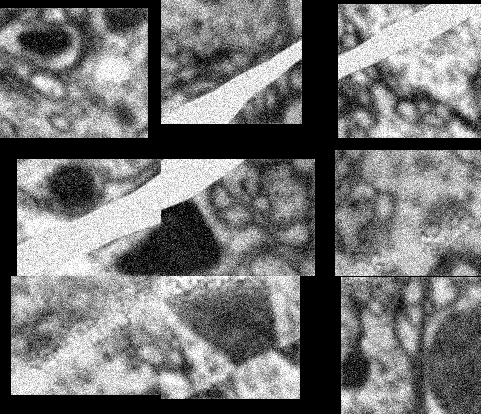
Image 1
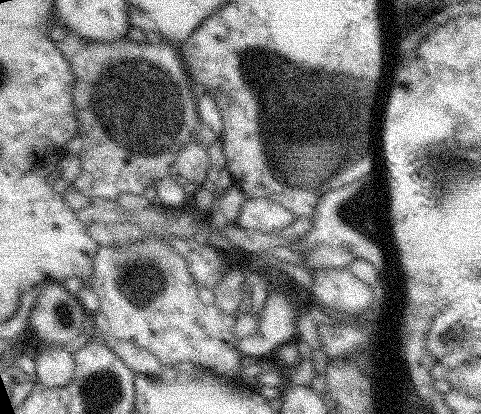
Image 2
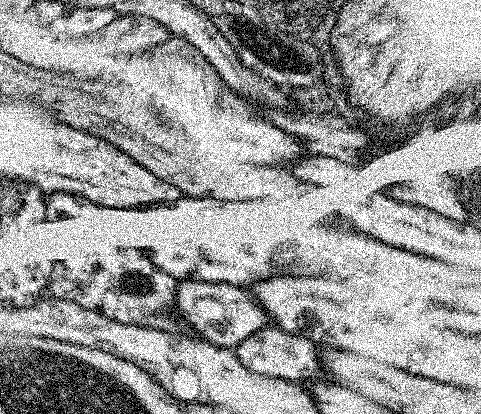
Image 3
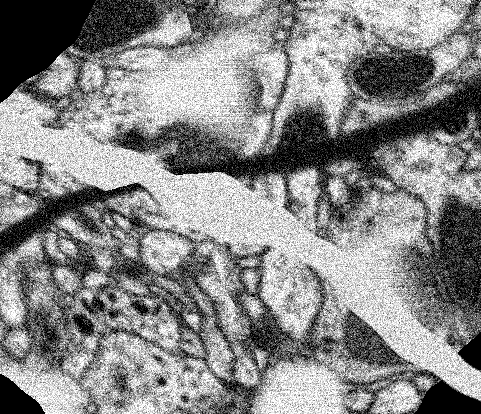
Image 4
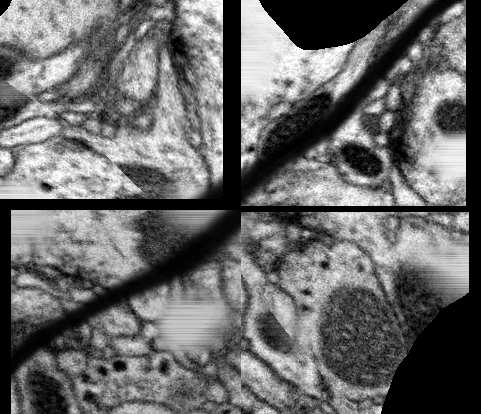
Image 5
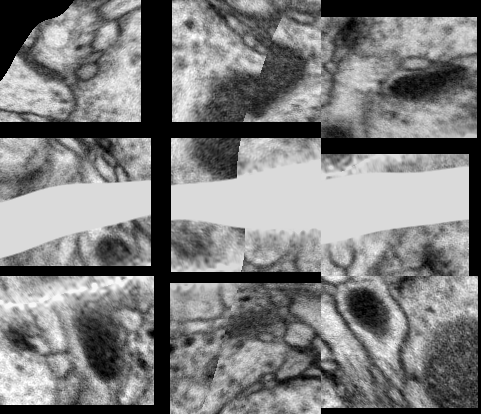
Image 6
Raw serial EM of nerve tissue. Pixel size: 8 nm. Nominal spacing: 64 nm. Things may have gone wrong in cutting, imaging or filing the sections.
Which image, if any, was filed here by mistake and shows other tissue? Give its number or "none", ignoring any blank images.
3

